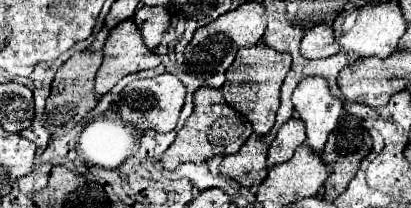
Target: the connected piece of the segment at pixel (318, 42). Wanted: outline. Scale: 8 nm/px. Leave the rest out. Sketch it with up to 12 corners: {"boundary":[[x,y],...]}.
{"boundary":[[318,24],[300,42],[304,58],[328,58],[340,50],[332,26]]}

